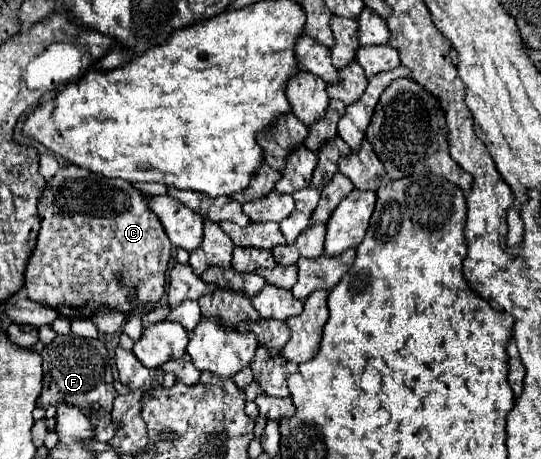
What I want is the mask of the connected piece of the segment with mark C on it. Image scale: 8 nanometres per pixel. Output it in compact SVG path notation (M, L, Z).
M68 164L62 166L38 200L40 232L36 248L32 250L26 266L24 288L32 302L54 308L60 316L70 320L92 318L100 308L116 310L128 316L132 310L154 306L166 286L166 270L172 244L148 206L148 196L120 178L104 178L86 168Z

